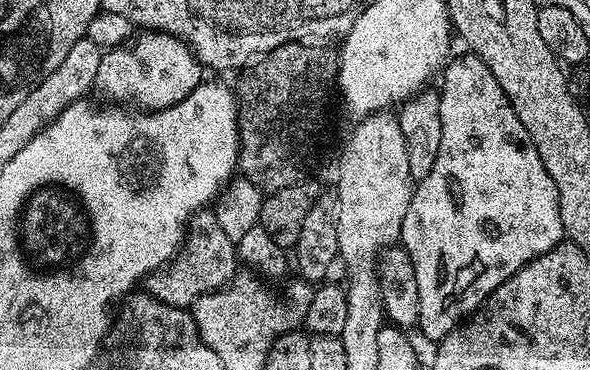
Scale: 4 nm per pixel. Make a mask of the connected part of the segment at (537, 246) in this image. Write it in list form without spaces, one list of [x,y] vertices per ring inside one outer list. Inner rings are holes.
[[[464,53],[461,59],[454,59],[443,68],[444,84],[439,84],[438,87],[442,117],[442,145],[438,145],[438,157],[434,157],[434,169],[430,169],[430,173],[426,173],[426,177],[415,184],[410,209],[406,209],[399,238],[405,253],[414,265],[414,277],[418,281],[420,298],[418,330],[426,337],[437,341],[445,339],[455,327],[459,327],[473,311],[481,307],[488,295],[494,293],[494,289],[498,289],[498,285],[505,283],[510,276],[518,273],[518,269],[522,269],[542,253],[554,250],[565,238],[558,205],[558,189],[554,189],[554,181],[550,181],[550,173],[546,173],[546,165],[542,165],[542,157],[538,157],[538,149],[534,149],[534,141],[530,141],[530,133],[526,133],[522,121],[518,121],[518,113],[514,113],[506,93],[502,93],[502,85],[494,81],[494,73],[490,73],[490,69],[477,55]]]

